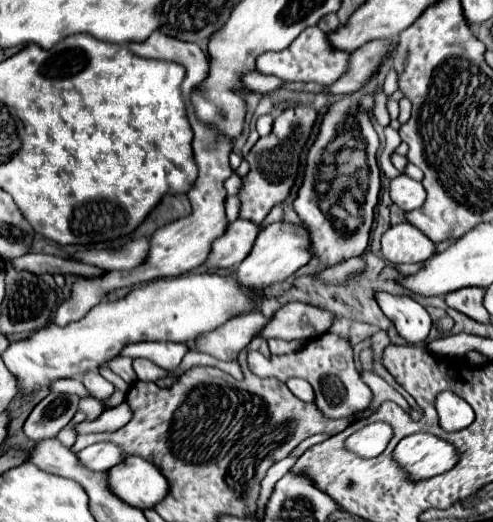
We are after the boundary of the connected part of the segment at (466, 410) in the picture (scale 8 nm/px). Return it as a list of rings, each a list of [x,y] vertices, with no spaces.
[[[443,391],[437,395],[435,401],[439,413],[439,425],[445,431],[457,431],[473,423],[473,409],[461,397],[451,391]]]

